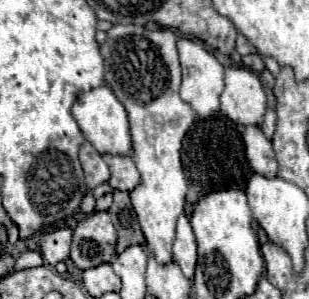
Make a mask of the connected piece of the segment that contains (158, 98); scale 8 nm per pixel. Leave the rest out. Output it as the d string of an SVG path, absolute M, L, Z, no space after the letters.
M119 24L107 32L101 54L105 58L105 80L129 114L133 162L141 174L141 184L131 190L131 204L137 212L149 252L159 264L171 264L175 222L183 212L187 194L187 180L181 166L181 142L195 122L195 112L179 98L181 64L177 34L171 28L149 32L143 26Z

